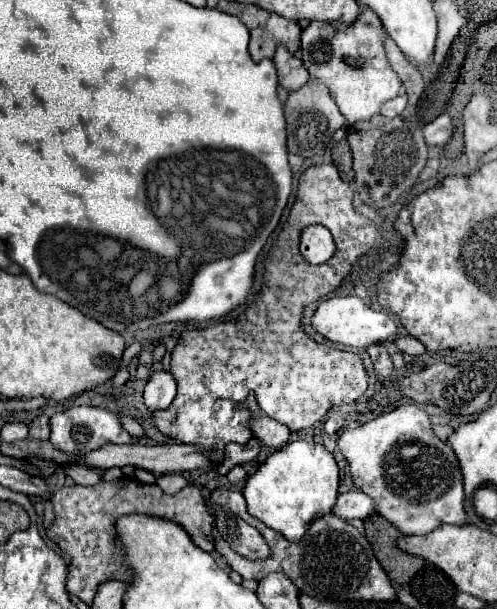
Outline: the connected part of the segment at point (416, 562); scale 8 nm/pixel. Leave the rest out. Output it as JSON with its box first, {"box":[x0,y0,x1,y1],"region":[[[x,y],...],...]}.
{"box":[364,514,424,584],"region":[[[380,514],[364,518],[364,530],[374,550],[374,556],[378,558],[380,566],[386,570],[394,584],[408,584],[412,576],[424,566],[422,558],[396,548],[396,538],[400,536],[400,532],[394,530],[394,526]]]}

